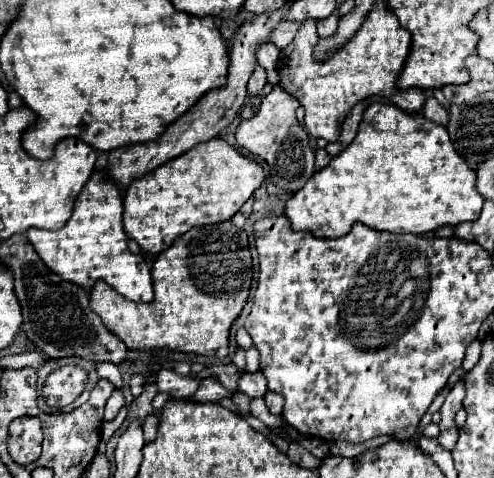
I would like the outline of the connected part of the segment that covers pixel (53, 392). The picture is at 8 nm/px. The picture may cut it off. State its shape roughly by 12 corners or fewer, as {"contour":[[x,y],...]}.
{"contour":[[81,365],[57,367],[43,385],[49,407],[71,405],[87,385]]}

